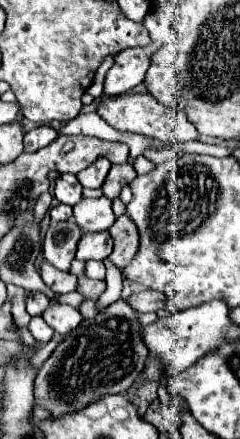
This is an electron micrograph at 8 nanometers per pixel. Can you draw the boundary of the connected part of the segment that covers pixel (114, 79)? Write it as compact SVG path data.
M152 44L148 47L131 47L115 55L115 63L105 77L105 95L123 95L143 81L145 71L150 65L153 46L157 46L158 50L158 45Z

